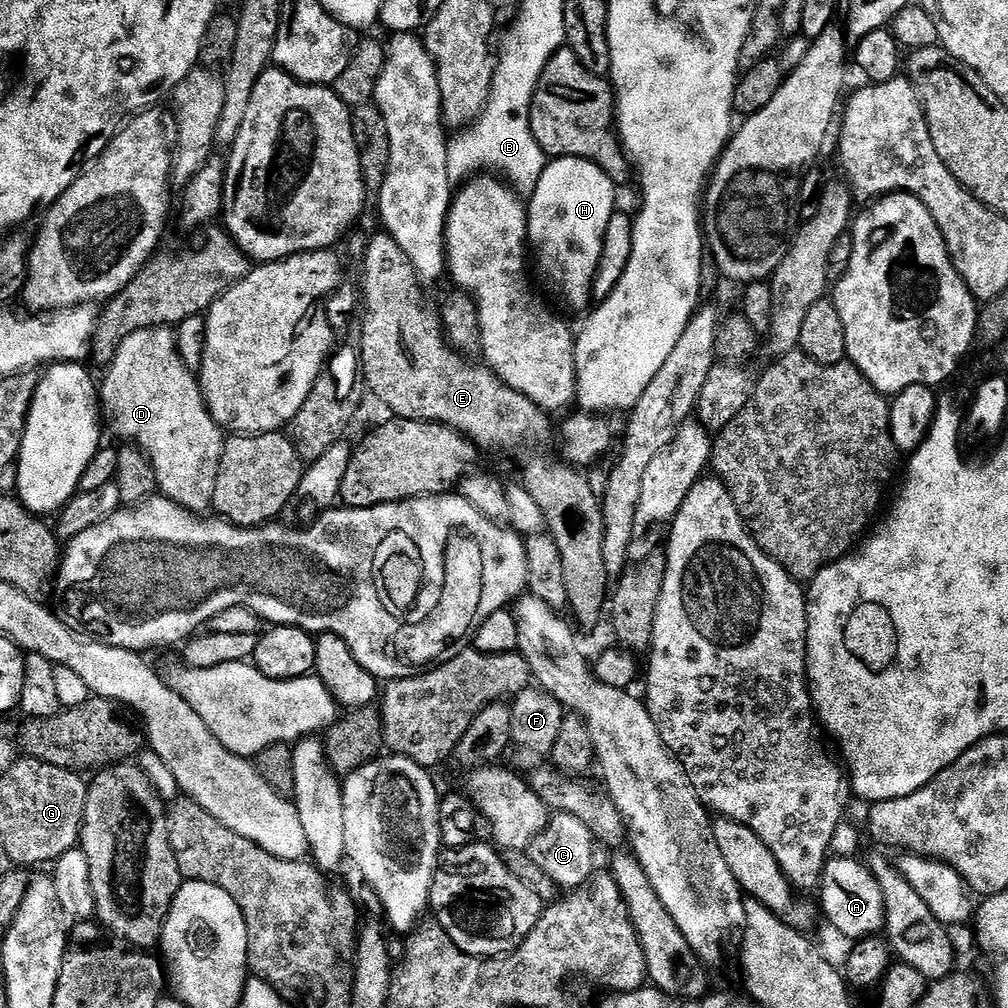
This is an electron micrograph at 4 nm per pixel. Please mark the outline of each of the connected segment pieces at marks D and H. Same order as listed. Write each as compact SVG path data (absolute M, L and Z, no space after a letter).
M171 327L147 328L130 334L118 346L112 363L107 365L104 384L99 385L98 395L102 416L116 436L131 442L144 451L156 475L157 489L167 499L173 500L188 512L204 514L212 508L214 482L222 462L225 433L208 413L204 393L200 390L197 373L191 372L182 362L176 349L176 333Z
M561 156L545 163L542 178L533 190L526 204L528 214L528 244L536 251L536 260L544 267L544 272L560 287L560 292L572 304L589 303L592 283L596 271L600 269L602 242L610 218L618 210L616 185L594 162L577 156Z

